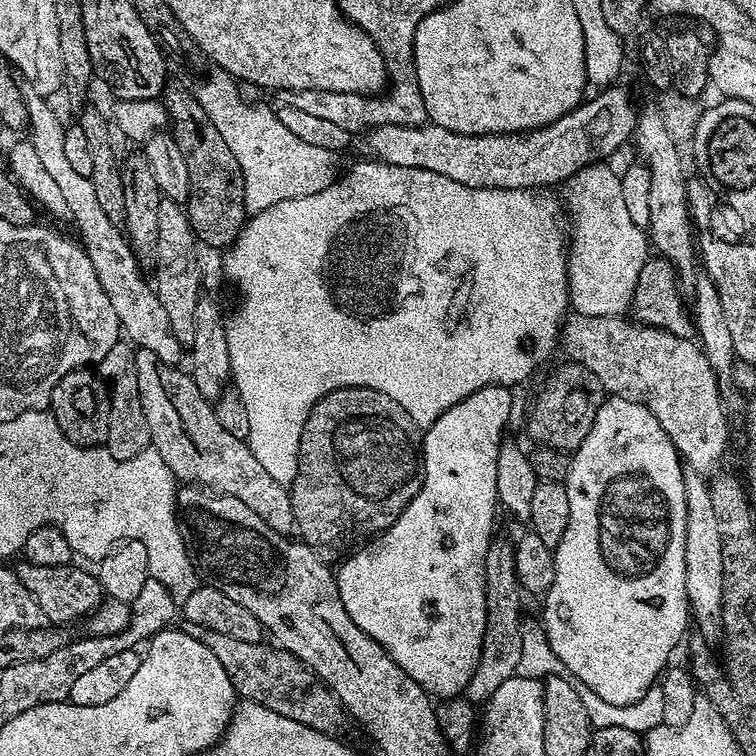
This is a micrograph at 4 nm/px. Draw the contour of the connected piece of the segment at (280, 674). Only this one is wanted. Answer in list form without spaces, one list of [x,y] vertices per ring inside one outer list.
[[[185,623],[182,631],[198,638],[198,642],[222,662],[241,701],[258,702],[266,706],[266,710],[282,714],[282,718],[294,718],[294,722],[302,722],[302,726],[310,726],[328,736],[339,733],[346,721],[340,700],[294,654],[268,642],[238,642],[238,638],[229,638],[226,634],[218,634],[218,630],[206,630],[197,624]]]

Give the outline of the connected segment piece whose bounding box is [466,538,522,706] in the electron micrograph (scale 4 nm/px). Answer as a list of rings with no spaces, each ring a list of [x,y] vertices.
[[[493,539],[486,554],[486,634],[482,638],[482,654],[478,666],[470,678],[466,696],[473,705],[487,705],[488,699],[502,686],[502,682],[513,679],[518,670],[518,657],[522,651],[522,630],[520,621],[520,596],[522,589],[517,582],[517,568],[514,566],[515,547],[511,541]]]

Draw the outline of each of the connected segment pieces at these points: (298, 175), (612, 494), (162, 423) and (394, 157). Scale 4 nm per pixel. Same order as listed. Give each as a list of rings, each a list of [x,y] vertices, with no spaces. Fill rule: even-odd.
[[[223,70],[213,71],[210,82],[202,83],[195,97],[210,122],[225,139],[226,146],[238,161],[243,176],[245,211],[256,215],[278,202],[316,194],[329,188],[340,174],[337,153],[309,145],[282,125],[279,113],[264,104],[247,106],[237,81]]]
[[[612,396],[601,404],[594,418],[594,426],[590,434],[586,434],[586,442],[578,446],[570,456],[572,465],[568,471],[566,487],[570,498],[570,526],[566,526],[566,534],[562,534],[562,542],[554,549],[554,582],[549,592],[543,593],[544,616],[542,623],[544,633],[554,649],[554,654],[566,666],[569,674],[576,676],[594,690],[595,694],[605,702],[616,706],[626,706],[638,702],[648,688],[659,681],[662,673],[669,667],[668,659],[676,648],[676,643],[690,628],[690,609],[686,594],[686,486],[684,485],[685,465],[681,455],[676,451],[674,442],[662,430],[658,418],[650,414],[650,410],[641,404],[639,399]]]
[[[145,348],[137,351],[138,394],[142,414],[146,414],[151,447],[162,454],[162,462],[170,466],[177,481],[199,486],[212,494],[238,498],[238,502],[246,502],[246,506],[274,530],[291,533],[296,526],[291,491],[266,474],[247,443],[241,437],[239,440],[216,417],[212,409],[215,407],[201,394],[191,375],[182,369],[162,362],[158,354],[150,354]]]
[[[609,86],[595,93],[596,97],[585,99],[579,108],[572,109],[567,116],[558,118],[544,128],[534,128],[531,132],[495,132],[471,136],[458,134],[454,130],[446,130],[446,126],[438,126],[425,122],[418,126],[398,126],[387,124],[381,128],[369,128],[363,133],[364,148],[369,157],[382,164],[406,166],[430,170],[434,174],[442,174],[454,182],[462,182],[462,186],[471,188],[523,188],[538,190],[542,184],[559,185],[570,178],[587,164],[604,162],[611,152],[616,152],[624,143],[633,139],[636,130],[638,107],[632,101],[632,96],[621,86]]]

